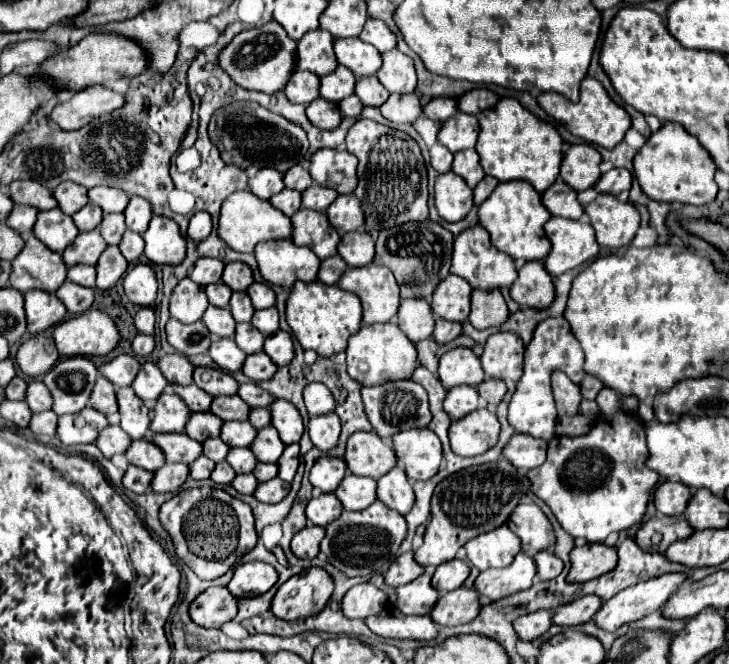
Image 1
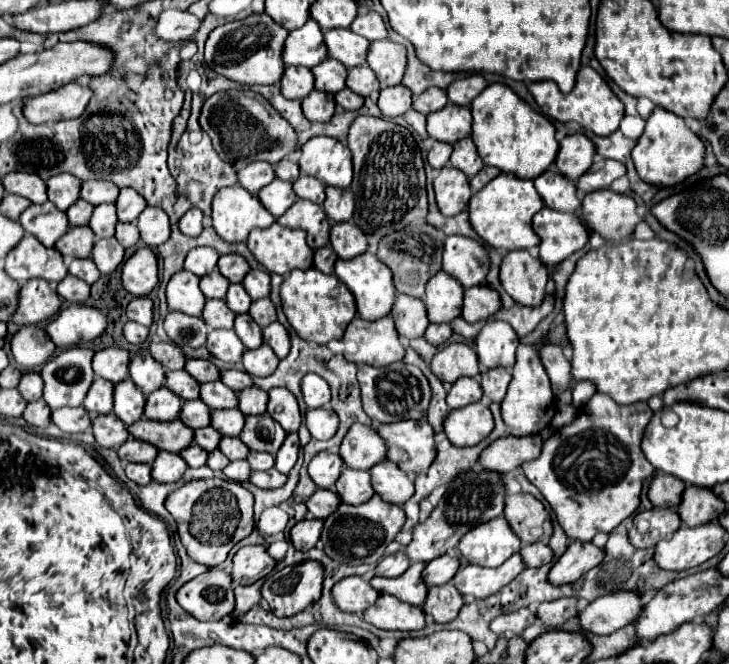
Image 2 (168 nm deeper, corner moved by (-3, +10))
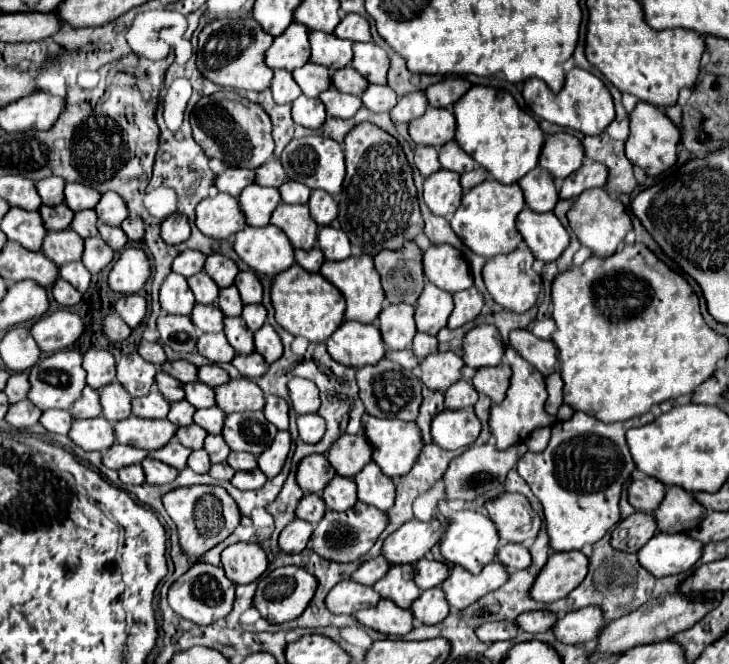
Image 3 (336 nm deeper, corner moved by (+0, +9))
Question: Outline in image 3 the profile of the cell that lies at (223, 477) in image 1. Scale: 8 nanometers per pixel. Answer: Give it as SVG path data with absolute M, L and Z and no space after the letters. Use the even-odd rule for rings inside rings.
M194 450L188 458L188 468L192 468L196 474L206 474L210 470L210 458L206 450Z

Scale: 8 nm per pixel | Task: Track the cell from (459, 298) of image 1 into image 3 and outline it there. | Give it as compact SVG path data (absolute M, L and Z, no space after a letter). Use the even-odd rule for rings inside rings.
M428 282L416 302L414 322L416 322L418 332L436 336L438 330L442 330L446 326L450 312L452 312L452 296L444 294L440 288L436 288Z

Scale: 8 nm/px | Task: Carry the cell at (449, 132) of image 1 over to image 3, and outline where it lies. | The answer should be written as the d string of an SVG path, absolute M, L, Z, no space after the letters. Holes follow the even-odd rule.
M428 108L424 116L412 120L408 124L408 134L414 144L424 144L424 146L434 146L440 148L444 142L450 142L454 138L456 130L456 120L450 110L436 110Z

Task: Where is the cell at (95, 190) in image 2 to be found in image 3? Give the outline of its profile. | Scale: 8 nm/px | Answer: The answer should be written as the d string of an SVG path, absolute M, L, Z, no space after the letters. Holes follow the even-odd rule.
M66 184L66 188L64 188L64 204L72 212L94 208L98 200L100 200L100 194L96 190L88 190L88 186Z

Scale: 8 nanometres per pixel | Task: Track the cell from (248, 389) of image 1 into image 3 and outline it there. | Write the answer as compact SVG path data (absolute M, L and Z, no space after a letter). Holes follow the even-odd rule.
M208 364L208 366L200 366L200 368L198 368L198 380L204 382L206 386L210 386L210 388L220 386L218 380L228 382L228 378L230 378L230 376L226 374L226 370L222 370L222 368L216 366L216 364Z

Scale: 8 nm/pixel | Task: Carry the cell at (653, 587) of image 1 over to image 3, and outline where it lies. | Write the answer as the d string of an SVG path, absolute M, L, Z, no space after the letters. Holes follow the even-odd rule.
M588 606L588 608L560 616L552 626L552 630L558 642L582 644L582 642L596 640L596 634L600 634L602 624L604 624L604 618L600 608Z

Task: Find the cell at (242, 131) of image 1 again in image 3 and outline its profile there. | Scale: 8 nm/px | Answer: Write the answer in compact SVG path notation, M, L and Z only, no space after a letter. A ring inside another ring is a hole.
M218 92L198 100L190 114L192 136L202 146L208 158L218 158L232 168L250 168L264 164L274 152L272 124L268 114L254 102L240 96L226 96L230 92Z

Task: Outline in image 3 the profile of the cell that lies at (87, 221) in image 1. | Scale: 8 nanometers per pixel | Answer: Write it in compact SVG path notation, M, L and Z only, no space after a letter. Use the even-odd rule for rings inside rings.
M40 206L40 216L48 230L66 230L74 218L74 212L68 206Z

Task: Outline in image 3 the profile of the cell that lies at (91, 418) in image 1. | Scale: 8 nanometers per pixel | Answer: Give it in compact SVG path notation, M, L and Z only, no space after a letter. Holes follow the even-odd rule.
M46 410L40 416L40 424L52 434L68 434L72 428L72 414L68 410Z

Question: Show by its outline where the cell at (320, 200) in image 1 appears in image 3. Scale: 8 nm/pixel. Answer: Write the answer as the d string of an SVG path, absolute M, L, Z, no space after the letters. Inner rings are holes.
M284 182L280 188L280 198L286 204L306 204L310 198L308 186L300 186L300 182Z

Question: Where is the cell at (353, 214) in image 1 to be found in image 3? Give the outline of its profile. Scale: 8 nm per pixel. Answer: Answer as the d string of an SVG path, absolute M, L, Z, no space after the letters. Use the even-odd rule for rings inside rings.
M312 190L308 206L318 226L328 226L336 218L336 200L324 194L324 190Z

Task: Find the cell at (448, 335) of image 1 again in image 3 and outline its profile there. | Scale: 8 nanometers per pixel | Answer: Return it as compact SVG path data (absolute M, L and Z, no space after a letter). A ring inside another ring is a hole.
M420 332L414 336L412 352L414 352L414 356L416 356L418 360L426 358L428 354L434 354L436 350L438 350L438 340L436 340L434 336L430 336L430 334L420 334Z

